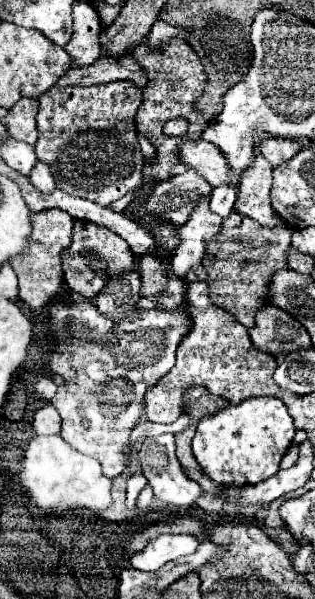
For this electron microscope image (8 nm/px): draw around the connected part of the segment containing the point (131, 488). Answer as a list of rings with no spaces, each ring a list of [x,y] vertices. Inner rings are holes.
[[[134,474],[134,476],[128,478],[128,498],[126,498],[126,506],[128,506],[128,508],[134,508],[136,498],[138,498],[138,494],[142,492],[142,488],[144,488],[146,484],[148,484],[148,482],[146,482],[146,478],[144,478],[142,474]]]

